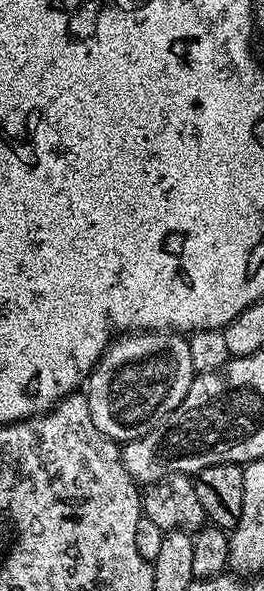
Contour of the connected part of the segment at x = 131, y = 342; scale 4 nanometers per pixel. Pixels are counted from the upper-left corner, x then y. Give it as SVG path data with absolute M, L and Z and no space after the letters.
M131 331L116 336L85 382L89 415L93 415L93 423L97 423L97 427L105 431L109 439L120 443L135 441L152 428L151 420L154 417L162 418L181 404L196 376L193 359L189 356L189 343L184 334L174 331Z

